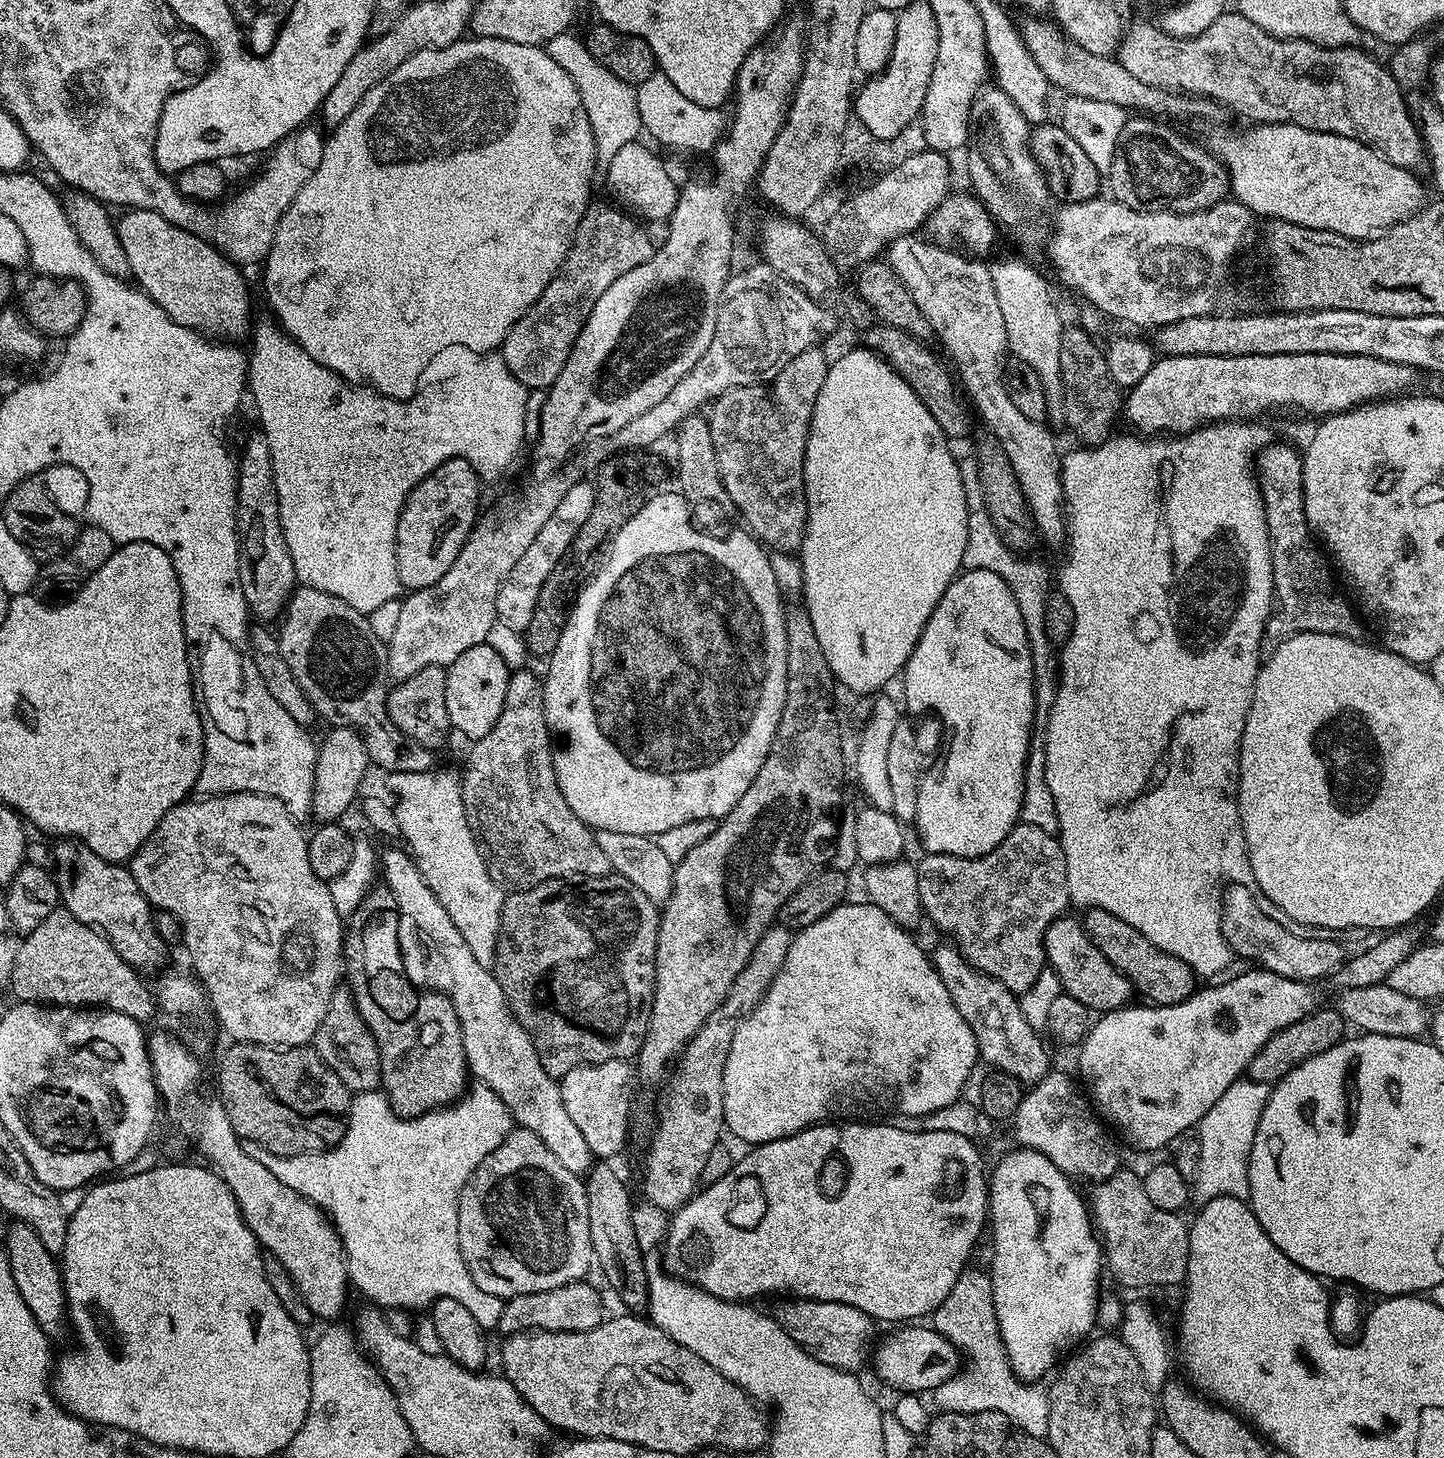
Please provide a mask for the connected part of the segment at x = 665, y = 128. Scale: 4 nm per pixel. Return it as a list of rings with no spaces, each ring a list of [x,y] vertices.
[[[656,71],[644,83],[637,85],[636,97],[641,127],[662,145],[686,152],[713,151],[716,142],[726,130],[726,116],[720,108],[698,105],[679,91],[678,86],[666,78],[664,72]]]

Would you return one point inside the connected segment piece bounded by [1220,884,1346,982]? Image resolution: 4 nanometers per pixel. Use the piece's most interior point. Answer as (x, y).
(1249, 932)

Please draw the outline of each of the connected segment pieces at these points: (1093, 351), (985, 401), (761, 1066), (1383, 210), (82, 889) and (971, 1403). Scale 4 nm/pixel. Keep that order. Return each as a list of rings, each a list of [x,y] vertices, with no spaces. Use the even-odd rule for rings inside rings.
[[[1065,327],[1062,342],[1058,342],[1058,366],[1060,367],[1060,390],[1062,413],[1068,428],[1084,446],[1103,444],[1113,435],[1112,427],[1122,416],[1122,390],[1110,378],[1106,366],[1105,349],[1098,345],[1097,337],[1091,336],[1085,328]]]
[[[905,234],[893,240],[886,249],[886,262],[894,270],[894,274],[898,274],[898,278],[906,286],[914,302],[918,302],[918,310],[926,314],[926,322],[930,322],[935,339],[937,341],[940,339],[941,346],[948,351],[947,359],[963,391],[970,397],[971,407],[979,423],[981,420],[984,423],[981,425],[996,435],[1006,458],[1010,458],[1018,484],[1022,486],[1022,494],[1028,499],[1028,512],[1032,516],[1032,523],[1036,526],[1039,539],[1043,543],[1045,540],[1052,548],[1063,549],[1068,535],[1068,522],[1060,473],[1062,452],[1061,449],[1056,449],[1056,440],[1043,428],[1045,425],[1041,421],[1026,418],[1026,414],[1019,412],[1018,406],[1014,406],[1008,393],[1005,368],[1006,357],[1009,355],[1006,318],[1002,314],[1002,306],[998,306],[992,269],[987,263],[984,265],[983,259],[973,258],[955,247],[938,244],[921,236]]]
[[[845,902],[839,904],[834,910],[830,910],[830,914],[826,914],[822,918],[818,918],[818,922],[814,922],[810,926],[799,929],[792,937],[792,945],[786,954],[786,962],[782,966],[782,970],[778,970],[778,974],[774,978],[774,982],[766,990],[766,994],[760,999],[760,1004],[753,1012],[747,1013],[737,1023],[734,1030],[734,1042],[730,1042],[730,1054],[726,1054],[726,1070],[722,1078],[722,1106],[724,1107],[724,1128],[732,1131],[740,1140],[745,1140],[745,1145],[755,1146],[765,1144],[766,1142],[774,1142],[778,1138],[786,1138],[792,1136],[796,1132],[800,1132],[803,1128],[808,1128],[812,1124],[822,1124],[831,1121],[833,1118],[856,1118],[859,1112],[892,1112],[897,1108],[904,1116],[909,1118],[919,1118],[929,1115],[932,1111],[942,1110],[943,1107],[950,1106],[952,1103],[959,1101],[965,1094],[964,1087],[968,1084],[968,1079],[972,1076],[972,1071],[978,1065],[978,1053],[976,1050],[976,1039],[974,1038],[974,1030],[970,1030],[970,1026],[966,1022],[966,1018],[962,1018],[962,1014],[958,1014],[958,1006],[954,1006],[954,998],[950,998],[950,990],[946,990],[946,986],[942,986],[942,978],[938,978],[935,966],[932,965],[929,953],[920,949],[918,941],[912,937],[911,931],[905,930],[899,924],[895,924],[885,912],[878,910],[878,906],[871,902],[863,902],[864,904],[851,904]]]
[[[1253,123],[1251,126],[1244,127],[1248,128],[1242,129],[1241,132],[1236,128],[1220,128],[1217,132],[1210,133],[1208,141],[1206,141],[1206,147],[1228,171],[1228,186],[1231,195],[1242,206],[1249,208],[1257,217],[1264,216],[1263,218],[1271,220],[1294,222],[1298,226],[1306,226],[1310,230],[1330,230],[1334,234],[1342,234],[1351,240],[1371,240],[1373,236],[1379,235],[1382,231],[1387,231],[1398,221],[1406,220],[1419,213],[1420,209],[1425,205],[1424,186],[1414,176],[1416,174],[1411,169],[1394,166],[1376,149],[1369,148],[1368,145],[1358,142],[1354,138],[1346,138],[1345,136],[1319,132],[1318,130],[1306,130],[1302,126],[1294,126],[1293,124]]]
[[[72,838],[57,839],[55,844],[56,849],[52,852],[52,860],[56,863],[54,879],[60,891],[60,903],[63,908],[70,914],[74,914],[78,922],[96,929],[97,932],[103,932],[110,946],[114,946],[116,953],[141,973],[147,974],[160,967],[163,969],[166,945],[154,931],[154,909],[140,892],[140,887],[137,886],[135,880],[126,878],[125,865],[111,864],[109,860],[98,858],[94,850],[90,850],[86,845]]]
[[[975,1266],[964,1271],[958,1282],[954,1282],[954,1290],[946,1294],[946,1302],[932,1313],[930,1324],[966,1357],[960,1371],[934,1390],[935,1407],[939,1411],[1006,1414],[1006,1418],[1026,1430],[1026,1434],[1047,1437],[1050,1422],[1048,1393],[1043,1387],[1039,1388],[1039,1383],[1018,1379],[1010,1366],[994,1310],[992,1278],[987,1271],[979,1272]]]

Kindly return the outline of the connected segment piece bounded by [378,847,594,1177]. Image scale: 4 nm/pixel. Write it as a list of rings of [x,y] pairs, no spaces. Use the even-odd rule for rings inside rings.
[[[403,847],[400,848],[381,851],[378,868],[382,876],[384,872],[383,883],[394,898],[397,912],[407,923],[409,920],[424,939],[424,956],[407,957],[408,980],[421,990],[440,992],[450,998],[458,1014],[469,1073],[479,1083],[494,1090],[494,1094],[506,1102],[506,1110],[510,1110],[513,1121],[538,1134],[538,1138],[546,1142],[546,1150],[550,1150],[550,1154],[554,1154],[570,1174],[583,1177],[592,1167],[594,1157],[590,1146],[586,1146],[586,1138],[582,1138],[578,1125],[570,1119],[562,1103],[557,1077],[542,1066],[534,1042],[512,1016],[495,971],[482,966],[482,962],[474,958],[446,906],[438,902],[415,860]]]

